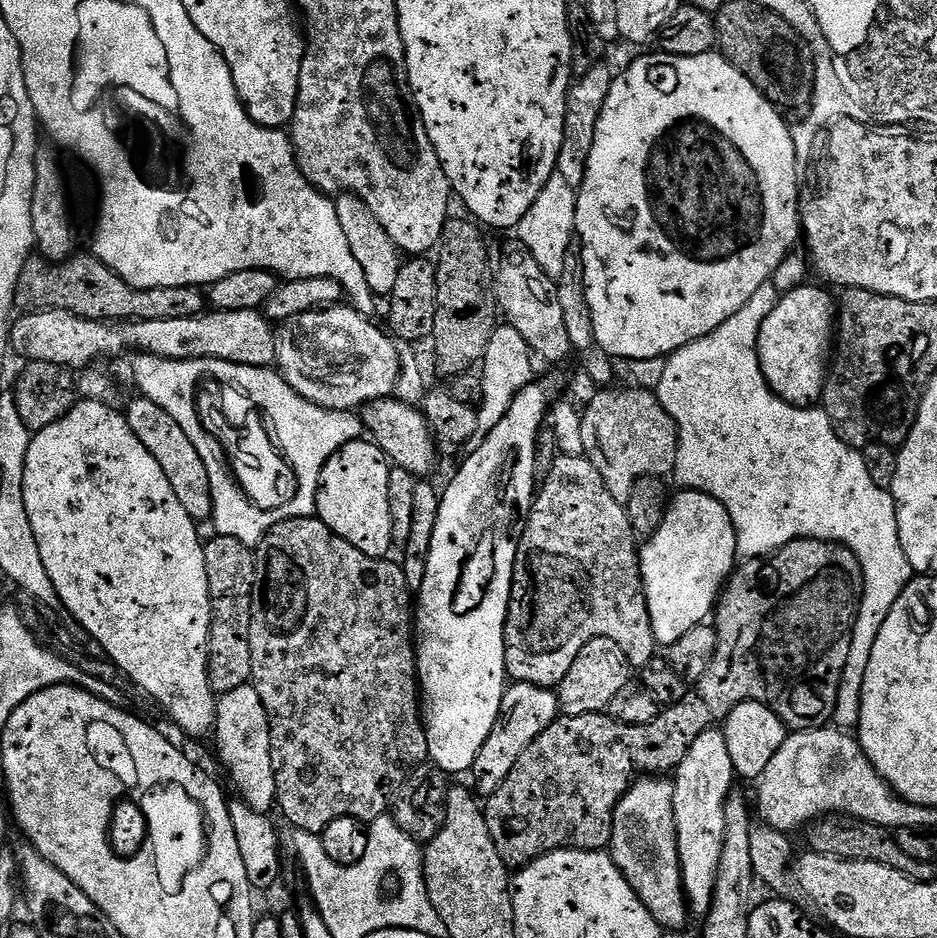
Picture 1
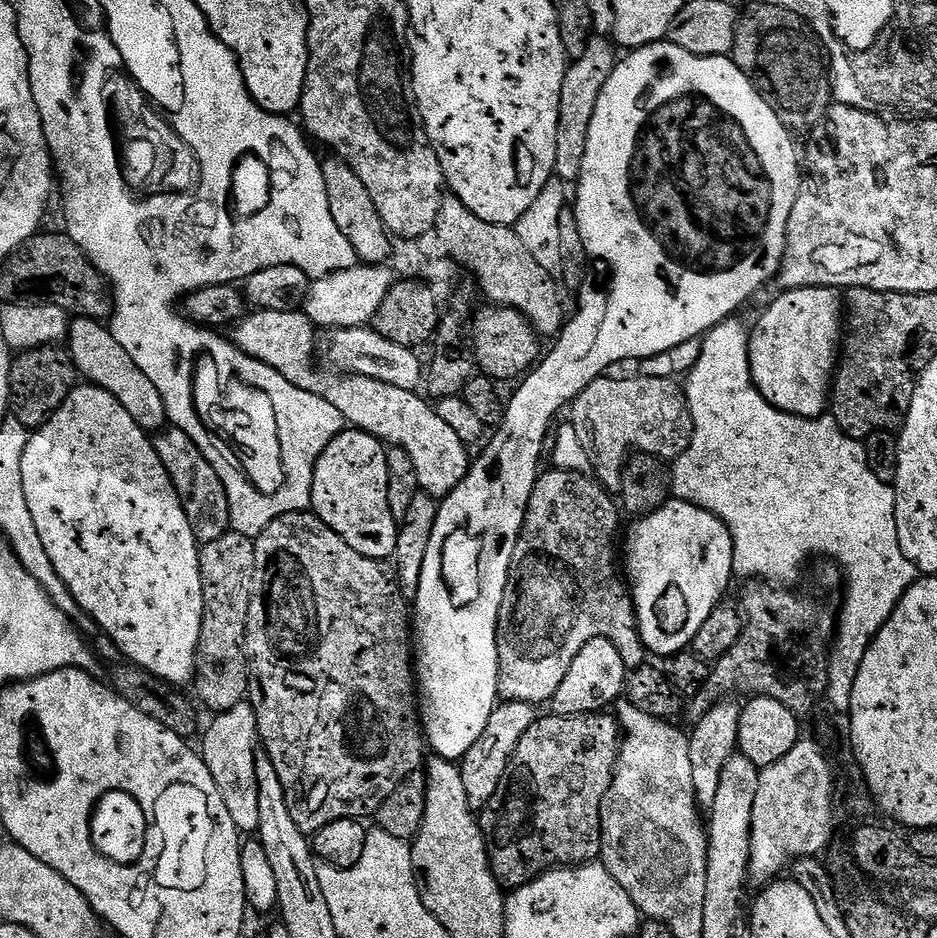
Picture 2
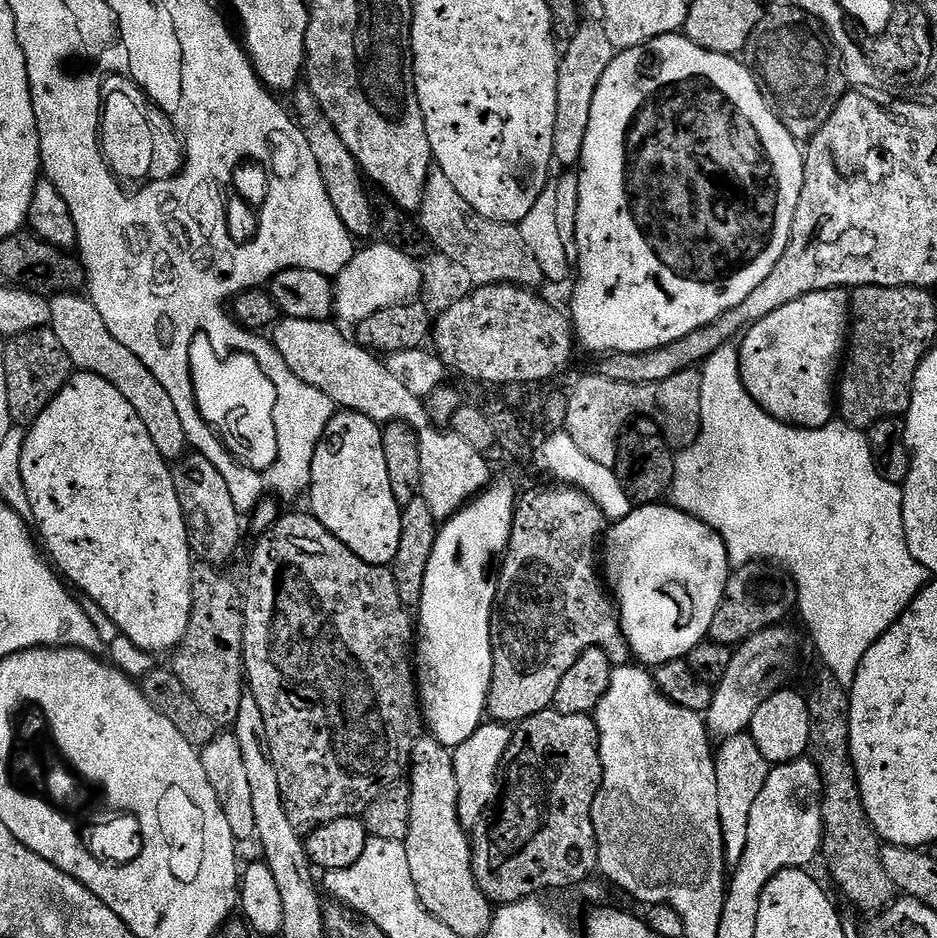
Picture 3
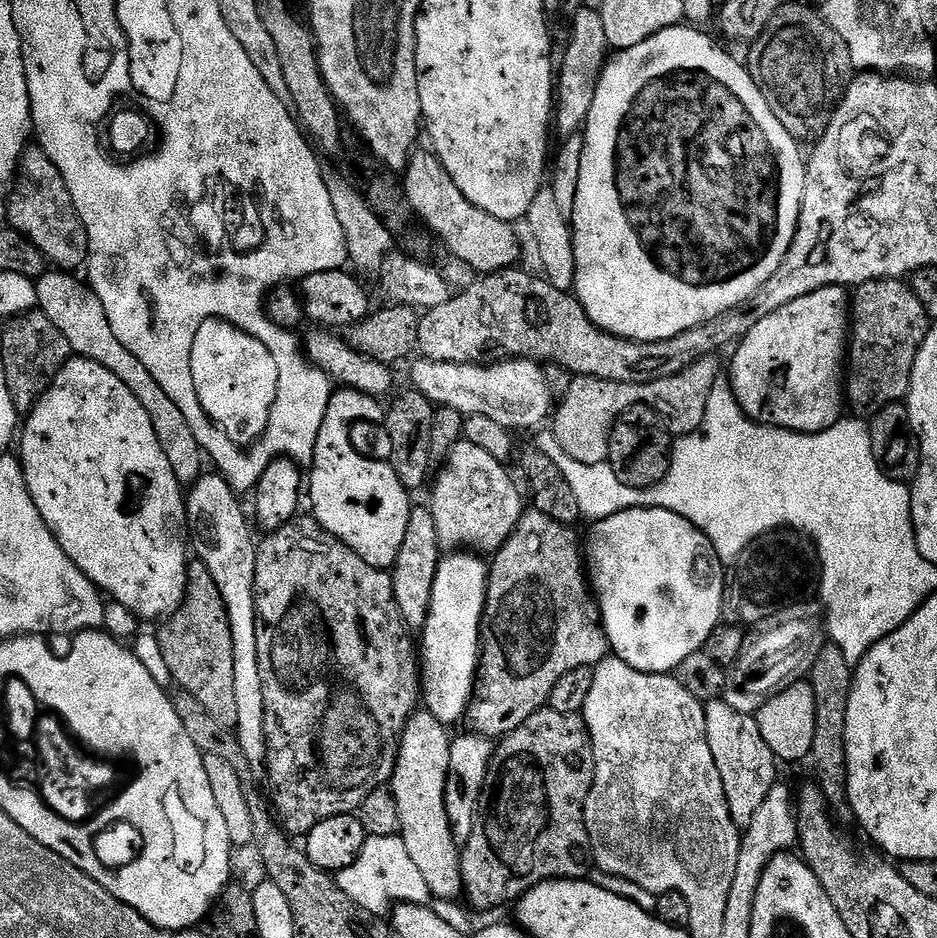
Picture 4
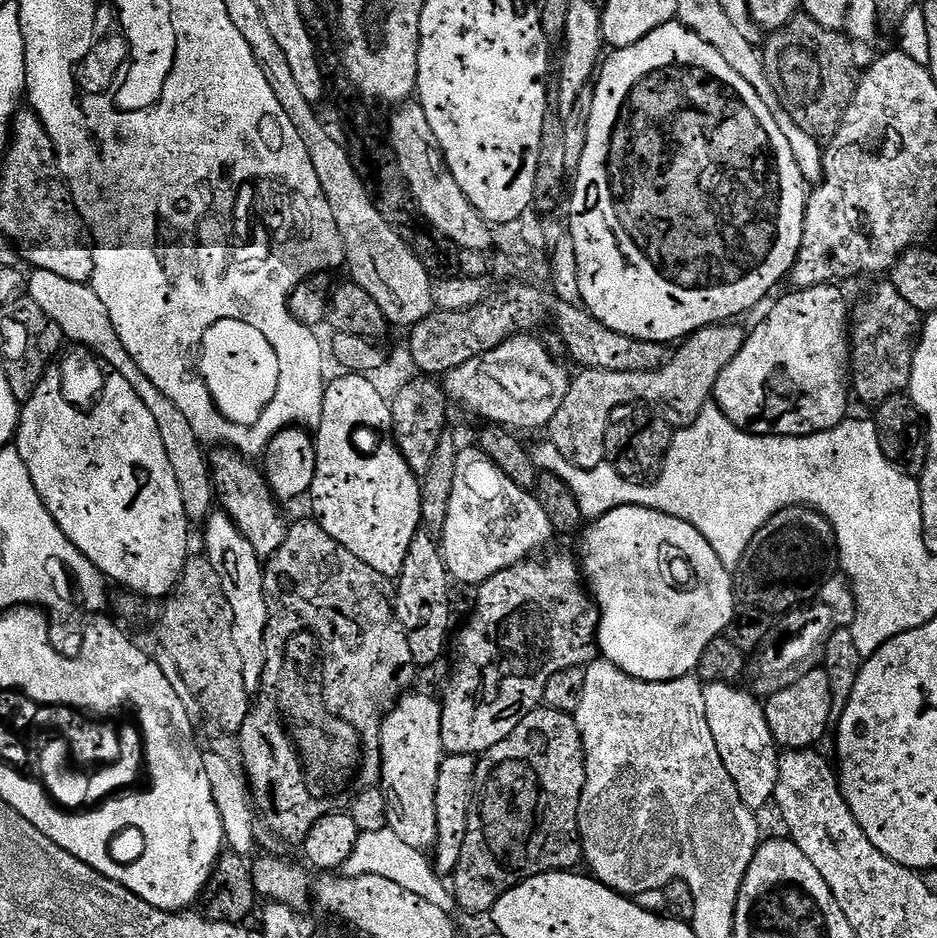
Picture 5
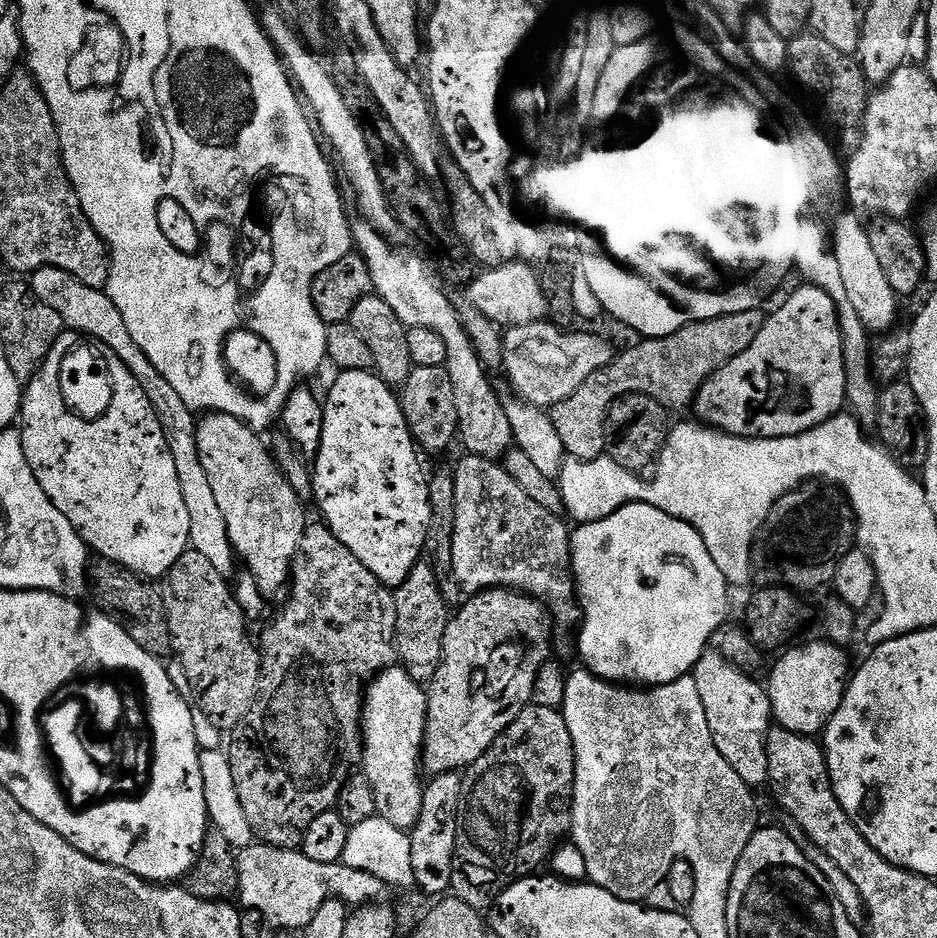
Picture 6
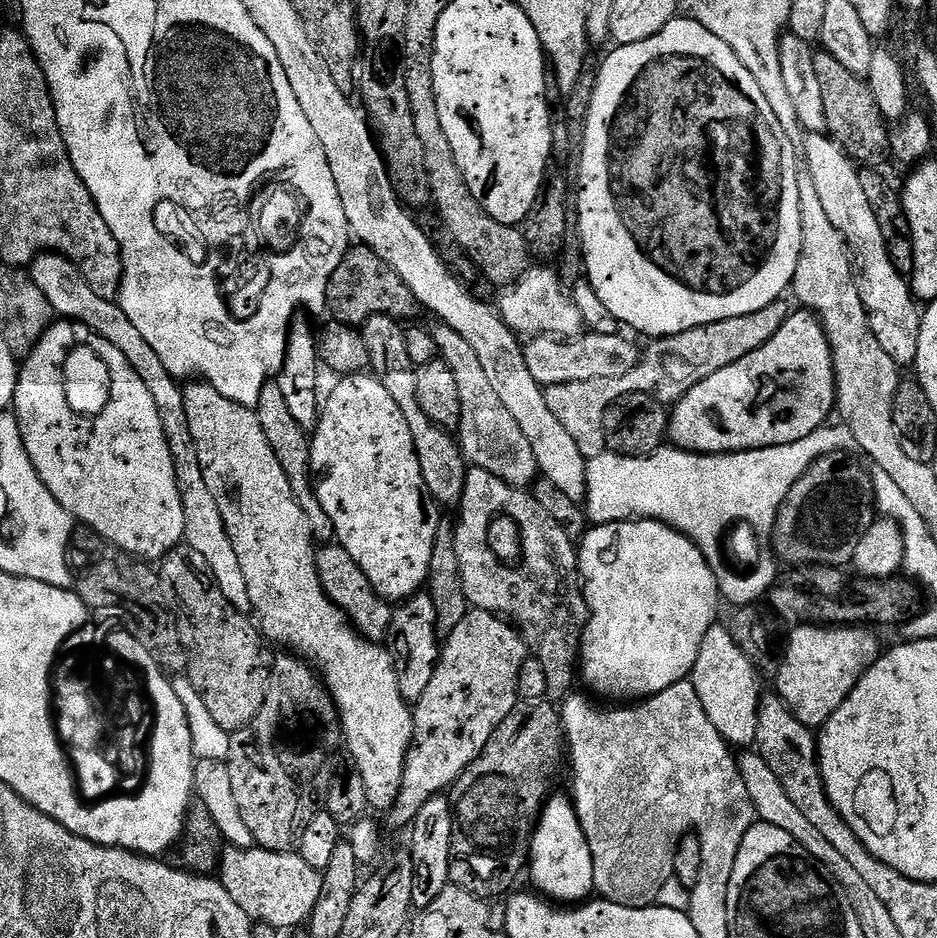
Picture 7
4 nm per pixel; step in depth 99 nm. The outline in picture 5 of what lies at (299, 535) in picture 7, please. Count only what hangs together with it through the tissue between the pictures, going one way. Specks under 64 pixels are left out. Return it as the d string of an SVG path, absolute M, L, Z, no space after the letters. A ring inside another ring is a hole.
M220 446L213 452L216 453L211 453L210 467L214 496L219 507L236 523L238 530L242 530L246 542L254 546L258 555L262 558L273 556L278 546L282 546L290 524L289 521L284 521L284 516L280 513L281 505L273 496L263 471L257 465L255 468L252 465L255 463L235 448ZM416 691L401 696L382 722L379 787L388 799L388 829L406 846L424 852L436 843L434 790L438 790L438 770L446 753L442 746L441 701Z

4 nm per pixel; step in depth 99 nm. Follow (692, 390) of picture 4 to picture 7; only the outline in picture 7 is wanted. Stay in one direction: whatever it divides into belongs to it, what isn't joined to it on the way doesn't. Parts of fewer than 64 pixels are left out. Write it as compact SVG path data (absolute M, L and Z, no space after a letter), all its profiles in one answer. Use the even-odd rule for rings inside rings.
M781 298L770 306L762 306L762 310L754 310L754 314L742 314L742 318L726 318L682 334L653 339L649 343L652 345L643 349L638 366L634 366L630 374L622 374L622 378L549 384L544 388L546 406L550 406L554 418L566 426L570 438L578 442L578 450L582 450L584 459L598 458L598 454L606 451L604 415L614 401L631 392L649 392L659 404L675 405L687 392L694 390L698 382L710 378L710 374L718 374L722 366L730 366L746 358L746 354L766 346L766 342L770 342L770 338L774 338L788 320L790 307L786 301Z

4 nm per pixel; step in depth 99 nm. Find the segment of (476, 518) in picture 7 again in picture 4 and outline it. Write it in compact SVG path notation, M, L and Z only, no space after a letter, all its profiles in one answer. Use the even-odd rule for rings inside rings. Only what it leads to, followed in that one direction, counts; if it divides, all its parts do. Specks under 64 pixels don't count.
M461 439L441 468L444 469L437 476L435 473L436 489L430 501L441 549L475 550L480 554L499 552L526 511L525 497L522 492L520 497L511 474L504 469L507 467L498 458L486 454L486 450L474 446L474 442Z

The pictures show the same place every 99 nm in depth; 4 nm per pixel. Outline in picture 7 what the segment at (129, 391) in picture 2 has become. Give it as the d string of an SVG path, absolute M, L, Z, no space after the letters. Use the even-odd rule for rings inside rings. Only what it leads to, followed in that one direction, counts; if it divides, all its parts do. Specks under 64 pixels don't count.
M43 252L32 261L30 275L38 290L46 294L46 299L57 317L73 321L77 325L85 324L90 331L97 332L106 343L113 344L116 352L126 354L126 362L134 366L138 378L146 382L146 390L154 394L154 402L162 418L162 430L166 434L170 454L174 458L176 481L182 494L182 510L186 514L184 540L187 547L198 550L198 554L206 558L218 582L218 590L226 594L226 602L230 602L230 606L234 606L239 612L251 613L250 586L246 586L238 554L234 554L232 539L224 525L225 509L221 508L216 495L206 486L206 478L198 462L198 450L194 446L194 437L190 434L190 422L186 422L184 393L176 377L170 374L170 370L166 370L166 366L162 366L162 358L154 354L150 342L146 342L146 338L142 338L141 332L135 328L134 322L126 318L119 303L112 298L98 298L98 294L90 290L90 282L82 278L74 261L61 256L59 252Z

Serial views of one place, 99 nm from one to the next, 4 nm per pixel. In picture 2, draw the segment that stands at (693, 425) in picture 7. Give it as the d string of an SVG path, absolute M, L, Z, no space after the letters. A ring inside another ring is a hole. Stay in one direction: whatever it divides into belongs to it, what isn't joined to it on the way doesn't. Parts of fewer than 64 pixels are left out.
M790 288L779 294L748 338L752 381L762 398L778 410L814 420L830 408L846 309L841 293L834 288Z

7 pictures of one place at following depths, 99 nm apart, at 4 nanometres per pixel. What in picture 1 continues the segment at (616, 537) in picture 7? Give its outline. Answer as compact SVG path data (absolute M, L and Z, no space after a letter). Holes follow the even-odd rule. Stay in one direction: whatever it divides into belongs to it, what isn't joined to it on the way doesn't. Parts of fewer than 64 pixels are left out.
M680 490L671 497L668 513L662 518L662 526L653 536L647 537L639 549L640 573L644 579L644 593L650 610L650 622L654 626L657 645L671 646L694 626L705 623L713 615L720 593L738 564L736 555L736 531L726 514L726 506L701 492Z

